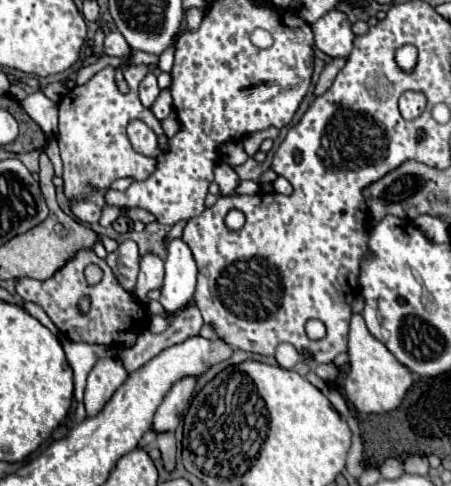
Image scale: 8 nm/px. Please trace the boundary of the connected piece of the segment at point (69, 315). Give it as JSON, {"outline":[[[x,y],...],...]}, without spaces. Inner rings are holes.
{"outline":[[[80,249],[72,259],[68,259],[50,279],[38,281],[30,277],[22,277],[16,285],[16,293],[24,301],[38,303],[48,317],[54,321],[54,325],[60,331],[66,331],[68,339],[74,343],[94,343],[94,345],[112,345],[112,347],[132,347],[138,339],[138,335],[148,327],[148,309],[144,303],[140,303],[130,291],[126,291],[112,269],[106,265],[104,259],[100,259],[94,249]],[[96,263],[104,277],[98,285],[90,287],[84,277],[86,265]],[[80,299],[90,299],[90,311],[84,313],[80,309]]]}

